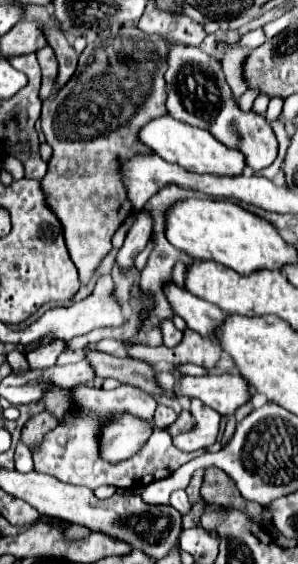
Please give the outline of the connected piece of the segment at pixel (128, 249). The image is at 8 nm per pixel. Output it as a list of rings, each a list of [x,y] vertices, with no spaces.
[[[146,209],[136,211],[134,215],[134,223],[126,233],[124,245],[118,251],[118,263],[122,267],[130,267],[134,263],[134,257],[146,247],[148,239],[150,239],[150,229],[154,229],[154,221],[150,221],[150,217],[146,217]]]

